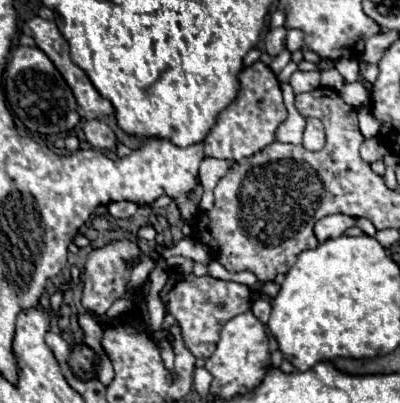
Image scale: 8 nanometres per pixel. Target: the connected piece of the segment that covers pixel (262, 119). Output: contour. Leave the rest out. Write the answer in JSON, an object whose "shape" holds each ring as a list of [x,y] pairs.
{"shape":[[[254,62],[252,66],[244,68],[238,76],[238,82],[240,82],[238,96],[234,98],[234,102],[228,108],[224,108],[218,114],[214,128],[210,130],[210,134],[204,140],[206,156],[230,160],[230,162],[248,158],[254,152],[258,152],[274,142],[274,132],[276,132],[278,124],[286,118],[280,84],[266,64]]]}

